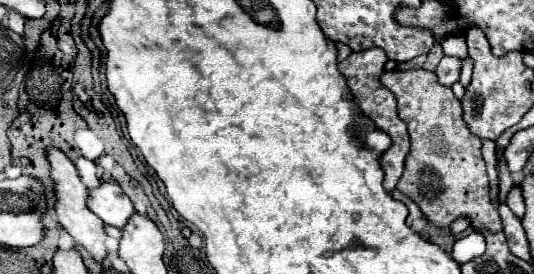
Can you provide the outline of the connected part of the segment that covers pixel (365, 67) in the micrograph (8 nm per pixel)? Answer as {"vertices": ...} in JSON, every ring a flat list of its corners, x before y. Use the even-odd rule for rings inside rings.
{"vertices":[[369,48,369,50,363,50,363,52,353,52,347,60,339,62,339,72,343,74,343,78,347,80,349,84,349,90,353,94,353,102,359,106,361,114,375,124,377,130,385,132,389,138,391,138,391,148,383,152,381,156,381,166,383,166,383,172,385,172,385,180,383,180,383,188,387,192,393,192,399,178,401,178,401,172,403,172,403,162,405,162,405,156,409,154,409,134,407,134,407,124,399,118,397,114,397,100,395,96,381,84,377,82,381,72,383,72,383,66,387,62,387,56,383,50,379,48]]}

